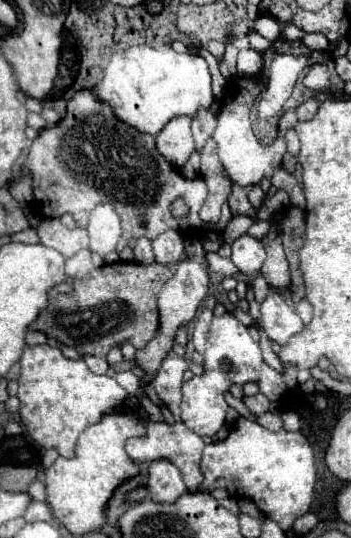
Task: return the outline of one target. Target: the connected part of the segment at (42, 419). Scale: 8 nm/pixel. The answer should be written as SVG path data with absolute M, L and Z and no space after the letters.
M47 343L33 347L27 345L19 365L21 375L17 397L21 401L21 423L27 427L33 441L45 449L57 449L65 459L75 457L75 443L89 425L133 399L113 377L89 371L83 359L67 359L59 347Z

